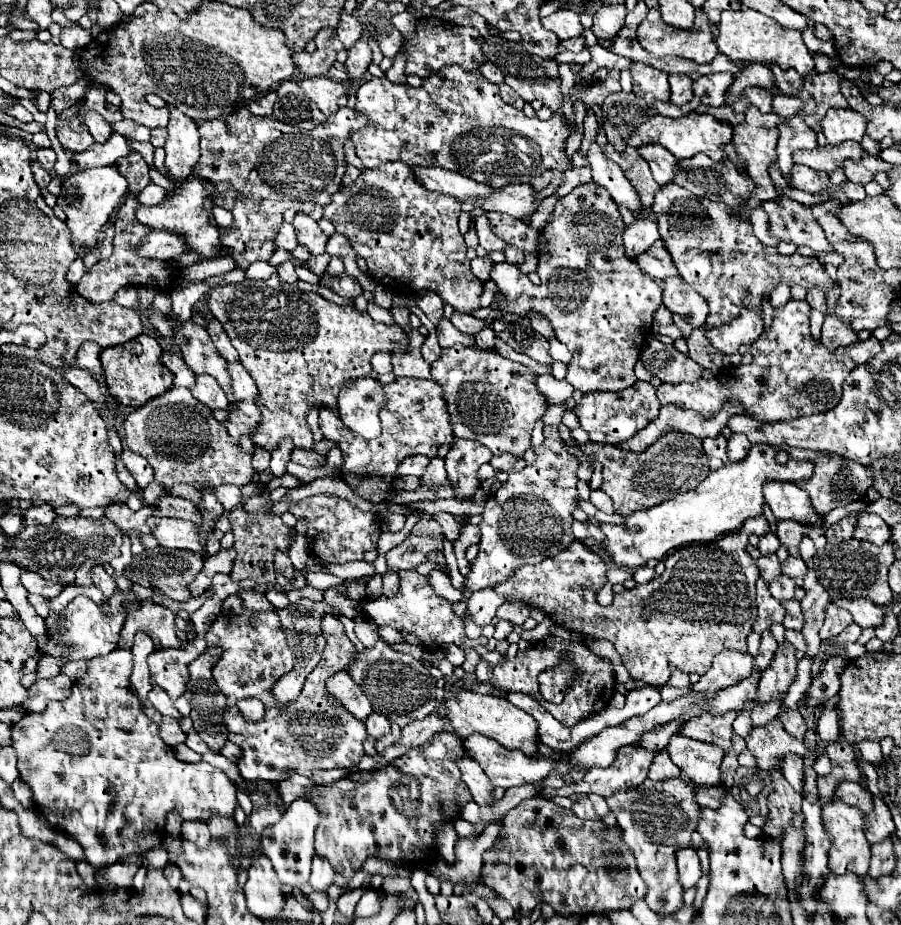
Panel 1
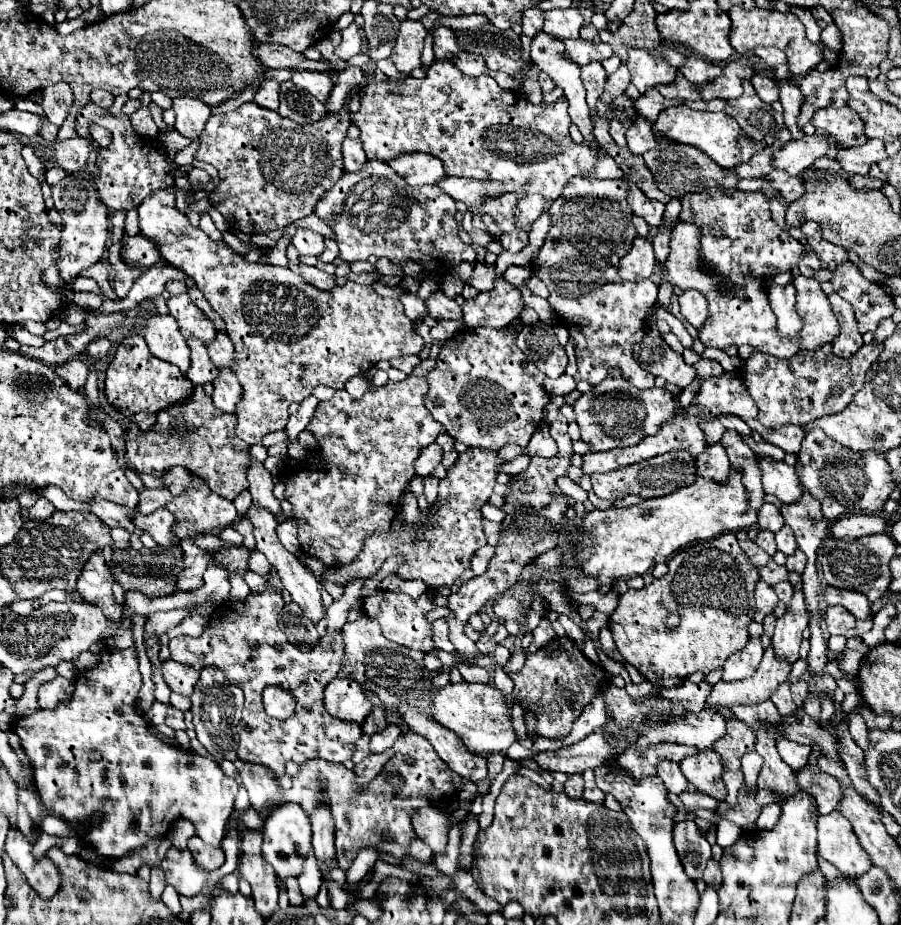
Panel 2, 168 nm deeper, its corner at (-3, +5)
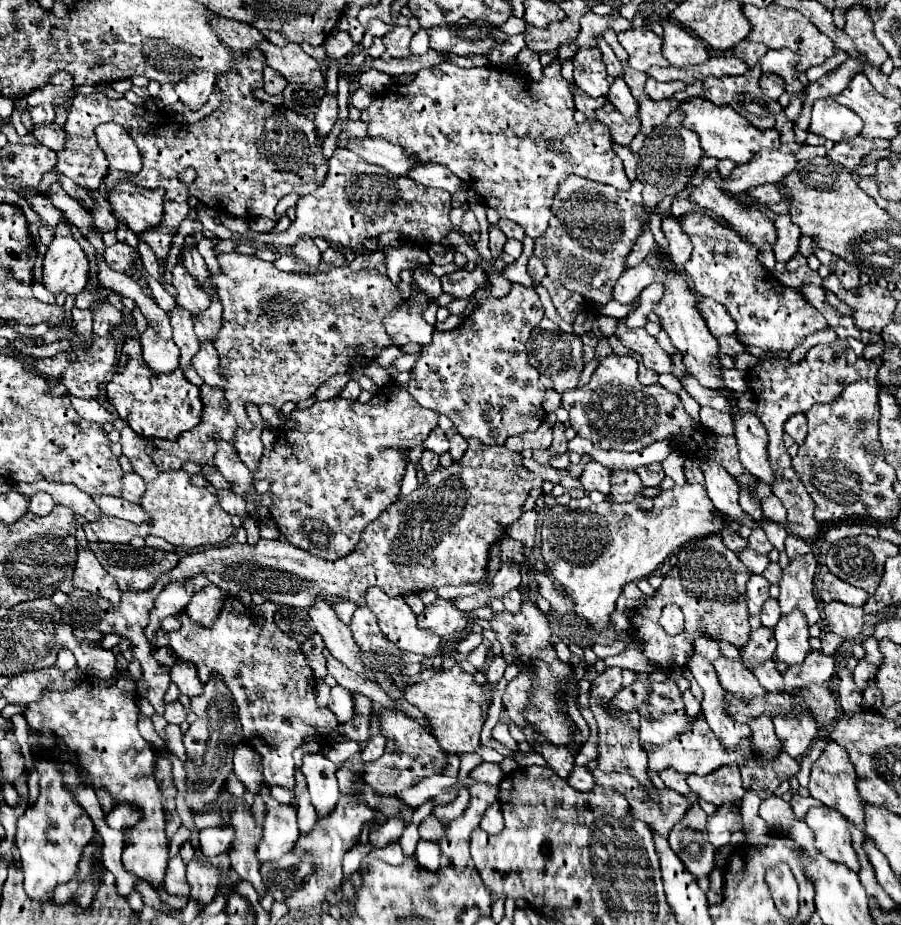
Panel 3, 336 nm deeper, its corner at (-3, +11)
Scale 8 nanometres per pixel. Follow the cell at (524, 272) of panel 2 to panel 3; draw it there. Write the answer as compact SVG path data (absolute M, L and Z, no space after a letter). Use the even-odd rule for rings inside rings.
M513 284L505 298L487 298L479 302L479 310L465 316L461 326L453 332L433 332L433 342L421 350L413 372L415 378L409 380L407 388L411 396L423 406L439 414L445 414L455 424L463 438L477 438L483 444L505 444L509 436L519 436L533 432L545 420L543 396L545 386L539 382L539 372L529 366L525 354L525 342L531 332L544 318L544 308L533 287Z

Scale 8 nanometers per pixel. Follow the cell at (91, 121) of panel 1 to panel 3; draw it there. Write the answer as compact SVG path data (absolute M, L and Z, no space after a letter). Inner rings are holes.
M113 122L99 124L95 128L95 138L109 160L109 168L127 174L135 174L141 170L141 154L129 132L125 132L125 128Z

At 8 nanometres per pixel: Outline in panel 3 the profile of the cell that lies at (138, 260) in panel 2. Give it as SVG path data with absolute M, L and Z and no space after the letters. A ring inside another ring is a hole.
M117 242L115 246L105 248L105 260L111 264L113 270L119 270L119 272L129 272L129 270L137 268L135 266L137 258L139 258L137 250L125 242Z

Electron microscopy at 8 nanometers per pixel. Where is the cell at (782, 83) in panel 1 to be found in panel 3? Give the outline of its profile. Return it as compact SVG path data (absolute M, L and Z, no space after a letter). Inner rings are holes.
M743 40L741 44L737 44L737 52L735 52L735 48L733 48L733 54L737 54L737 58L745 60L745 62L753 68L767 50L769 50L769 48L767 48L765 44L755 44L755 42Z

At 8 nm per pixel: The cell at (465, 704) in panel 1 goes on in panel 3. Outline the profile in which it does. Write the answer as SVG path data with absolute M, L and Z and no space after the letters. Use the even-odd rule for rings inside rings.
M455 664L451 670L443 670L441 674L433 676L431 680L407 686L403 696L429 718L429 722L433 726L431 734L437 738L439 746L445 752L467 754L467 752L477 750L479 736L481 736L485 716L487 716L483 706L493 700L493 688L489 684L481 686L481 684L473 682L473 674L463 672Z

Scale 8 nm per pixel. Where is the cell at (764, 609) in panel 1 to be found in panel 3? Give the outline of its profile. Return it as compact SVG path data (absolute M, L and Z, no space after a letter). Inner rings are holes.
M751 574L747 582L747 606L751 616L759 616L763 604L769 600L769 582L761 574Z

